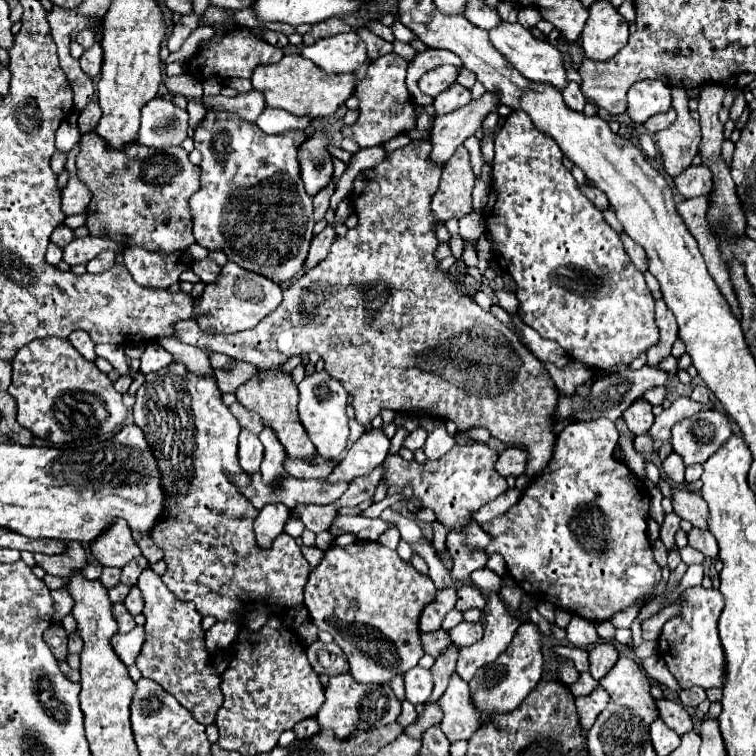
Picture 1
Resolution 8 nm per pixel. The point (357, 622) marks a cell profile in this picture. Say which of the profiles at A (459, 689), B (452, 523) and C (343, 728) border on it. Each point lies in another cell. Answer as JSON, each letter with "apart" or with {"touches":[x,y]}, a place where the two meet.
{"A":"apart","B":"apart","C":{"touches":[365,683]}}

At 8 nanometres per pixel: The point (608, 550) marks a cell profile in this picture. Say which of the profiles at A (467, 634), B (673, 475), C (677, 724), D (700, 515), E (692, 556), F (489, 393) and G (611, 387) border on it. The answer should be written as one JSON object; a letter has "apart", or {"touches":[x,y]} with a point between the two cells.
{"A":"apart","B":"apart","C":"apart","D":"apart","E":"apart","F":{"touches":[547,461]},"G":{"touches":[592,420]}}

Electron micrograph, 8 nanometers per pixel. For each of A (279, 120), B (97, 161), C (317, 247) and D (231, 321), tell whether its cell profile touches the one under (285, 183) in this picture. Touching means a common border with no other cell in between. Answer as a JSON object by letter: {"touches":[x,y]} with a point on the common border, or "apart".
{"A":{"touches":[275,133]},"B":{"touches":[190,206]},"C":{"touches":[307,253]},"D":{"touches":[255,272]}}

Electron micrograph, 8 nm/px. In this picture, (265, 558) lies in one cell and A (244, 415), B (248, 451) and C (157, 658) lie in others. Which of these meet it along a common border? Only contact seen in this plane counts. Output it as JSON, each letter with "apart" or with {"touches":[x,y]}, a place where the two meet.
{"A":{"touches":[235,417]},"B":{"touches":[237,454]},"C":{"touches":[181,599]}}

